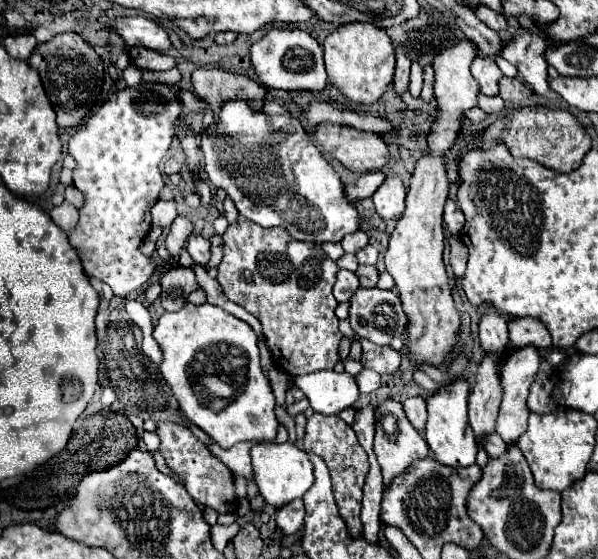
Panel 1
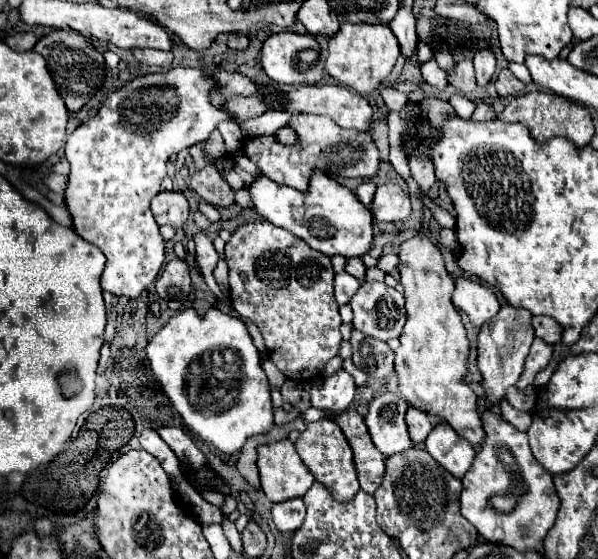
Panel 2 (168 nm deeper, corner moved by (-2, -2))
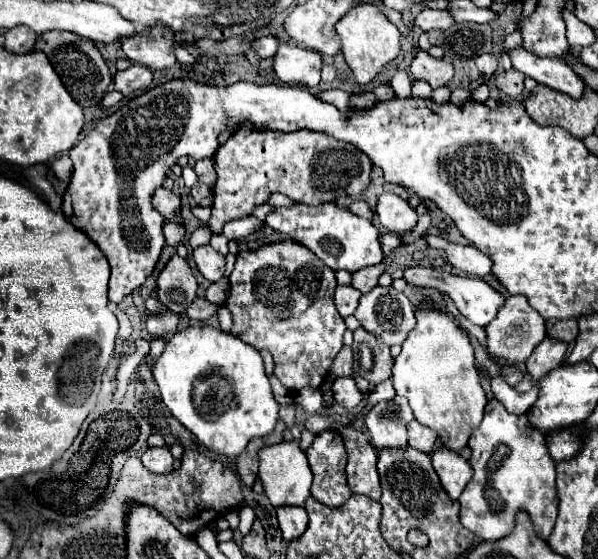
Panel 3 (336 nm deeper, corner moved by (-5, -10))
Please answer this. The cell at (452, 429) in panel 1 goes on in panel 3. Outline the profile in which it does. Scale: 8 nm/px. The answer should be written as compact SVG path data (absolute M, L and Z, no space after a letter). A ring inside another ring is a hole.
M439 449L433 453L433 467L439 475L441 487L449 495L449 499L459 499L461 491L473 477L473 469L465 459L461 459L455 451Z

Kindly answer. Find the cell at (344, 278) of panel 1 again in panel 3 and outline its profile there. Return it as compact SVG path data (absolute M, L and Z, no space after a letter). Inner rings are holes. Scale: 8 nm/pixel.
M351 285L337 287L333 301L335 301L335 307L337 307L339 315L341 317L353 315L355 309L357 309L357 305L359 305L359 297L361 297L361 293L355 287L351 287Z

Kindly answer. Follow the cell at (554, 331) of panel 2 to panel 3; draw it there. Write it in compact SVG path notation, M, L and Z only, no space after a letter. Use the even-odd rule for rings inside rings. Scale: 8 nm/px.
M573 317L573 319L549 319L547 321L547 335L549 337L555 337L555 339L561 339L561 341L575 341L577 337L577 319L579 317Z

